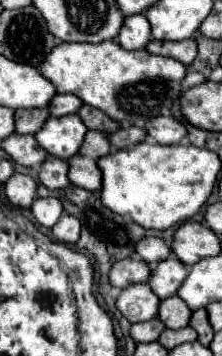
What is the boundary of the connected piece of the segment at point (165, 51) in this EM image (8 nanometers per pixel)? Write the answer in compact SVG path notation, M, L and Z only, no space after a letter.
M187 39L187 41L149 41L147 47L145 47L151 55L161 55L161 57L171 57L171 59L177 59L181 61L183 65L191 65L195 55L197 55L197 49L195 49L195 41L193 39Z

